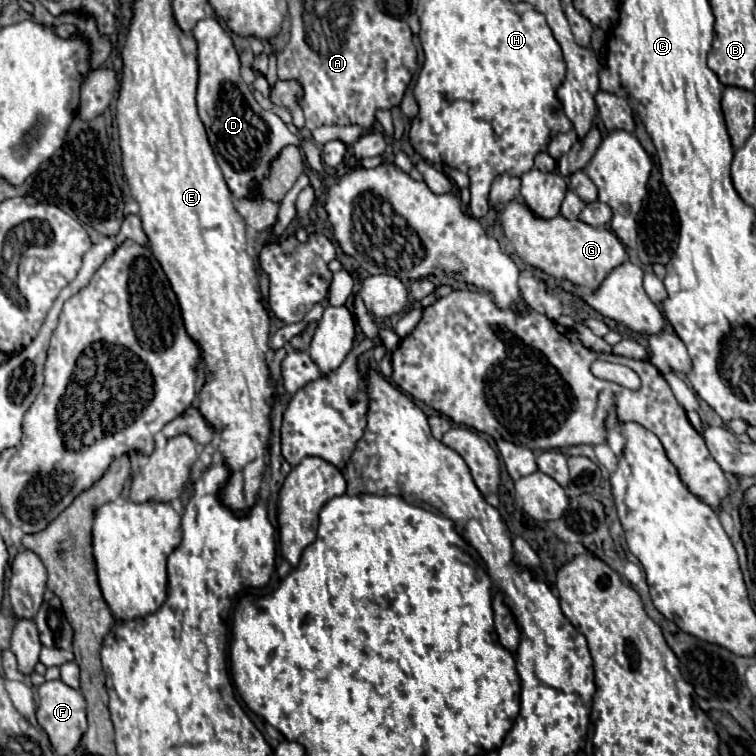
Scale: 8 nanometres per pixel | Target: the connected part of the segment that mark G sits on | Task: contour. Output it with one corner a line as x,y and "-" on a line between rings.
512,202
502,208
502,228
516,254
530,266
560,278
570,280
576,286
596,290
612,268
628,260
624,244
618,236
606,228
594,228
580,220
564,220
556,216
552,220
536,218
522,202

